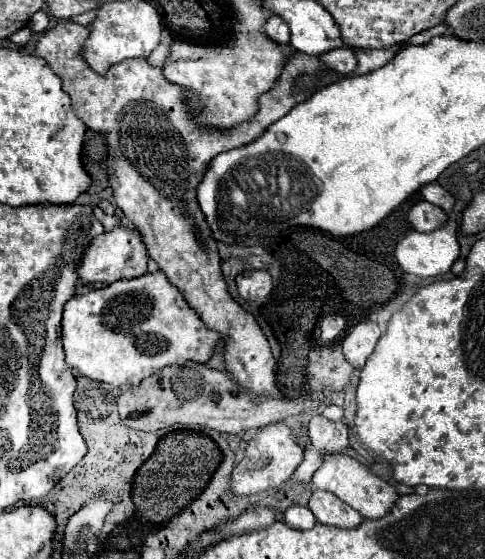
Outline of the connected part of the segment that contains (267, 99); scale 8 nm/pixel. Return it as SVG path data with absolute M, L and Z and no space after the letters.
M61 20L41 36L41 40L37 42L37 48L35 48L35 56L43 58L51 66L51 70L63 80L63 90L71 96L71 106L73 106L75 116L79 120L83 120L89 130L101 132L103 136L107 136L107 140L109 140L107 168L109 168L109 184L113 188L115 204L121 208L125 218L139 230L143 244L147 246L149 256L159 264L159 268L163 270L167 280L181 292L185 302L199 314L203 324L221 336L221 340L225 344L225 352L223 352L225 370L239 382L241 388L245 388L253 396L271 398L271 400L285 400L285 396L277 388L277 376L275 376L277 360L271 354L271 346L269 346L263 330L259 328L255 316L251 312L243 310L241 304L237 304L227 292L227 284L225 284L221 268L219 268L221 258L217 252L217 242L211 236L211 228L207 224L207 218L199 210L197 186L203 180L203 176L209 168L209 162L217 154L233 150L233 148L241 148L243 144L251 144L255 138L259 138L263 134L263 130L267 130L269 124L273 124L275 120L285 116L299 100L305 100L309 96L309 92L293 94L293 80L297 76L317 74L317 72L329 70L329 68L323 66L315 56L309 56L303 52L293 52L283 66L283 72L275 82L275 88L271 88L259 96L257 114L253 118L233 126L233 128L215 130L213 126L199 124L191 116L191 106L189 106L191 92L185 86L169 82L163 76L163 68L151 66L147 62L147 58L123 60L119 64L109 66L105 76L97 74L83 58L83 48L85 48L87 38L89 38L87 26L75 24L71 20Z

